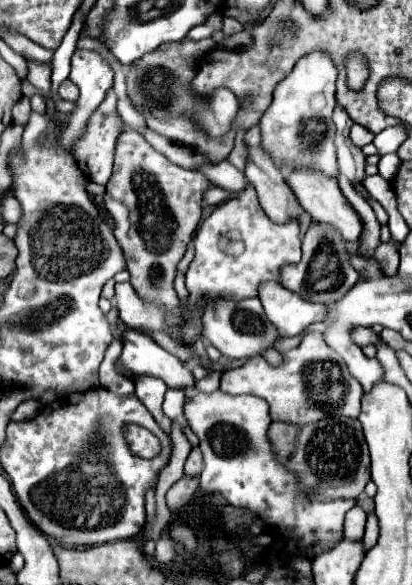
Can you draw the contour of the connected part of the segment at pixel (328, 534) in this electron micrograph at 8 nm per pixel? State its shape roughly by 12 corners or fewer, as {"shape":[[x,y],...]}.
{"shape":[[263,398],[185,400],[199,484],[291,536],[309,560],[357,500],[301,496]]}

